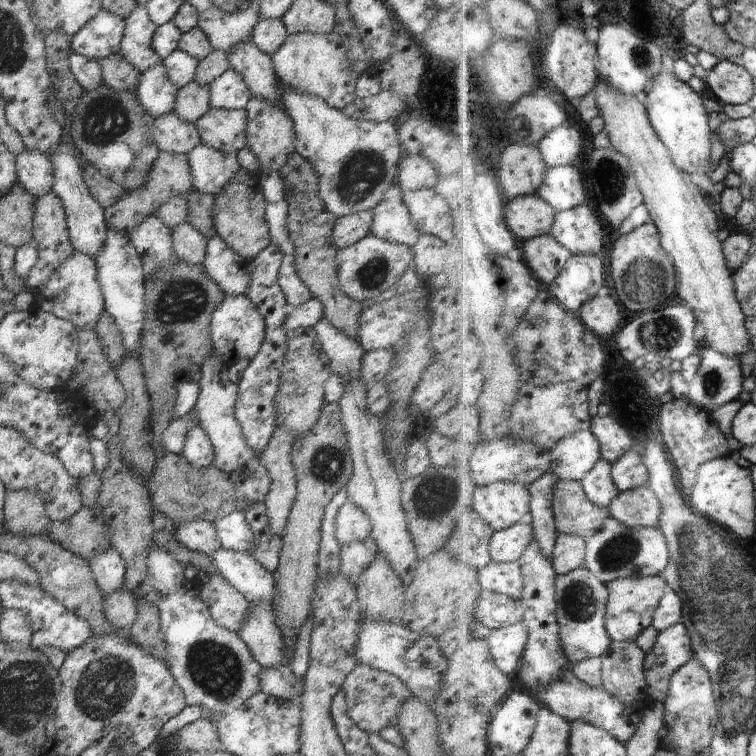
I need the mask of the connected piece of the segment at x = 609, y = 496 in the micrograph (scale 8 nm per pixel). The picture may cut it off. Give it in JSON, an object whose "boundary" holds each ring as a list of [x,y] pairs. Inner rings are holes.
{"boundary":[[[604,458],[600,459],[592,468],[591,474],[582,482],[584,488],[596,504],[610,508],[619,498],[621,490],[613,476],[614,464]]]}

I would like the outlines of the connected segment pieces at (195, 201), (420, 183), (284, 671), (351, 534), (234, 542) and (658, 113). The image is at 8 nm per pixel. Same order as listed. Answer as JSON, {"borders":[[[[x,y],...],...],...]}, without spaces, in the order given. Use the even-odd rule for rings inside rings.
{"borders":[[[[193,189],[184,195],[188,202],[188,222],[207,239],[217,235],[214,229],[215,196]]],[[[405,154],[398,164],[396,183],[402,188],[402,191],[433,189],[438,179],[435,165],[428,162],[424,156]]],[[[289,665],[260,670],[260,691],[276,698],[294,700],[304,692],[304,678],[296,678]]],[[[352,502],[342,505],[336,514],[336,538],[341,545],[349,545],[355,542],[362,542],[372,534],[372,522],[368,514]]],[[[238,509],[228,516],[219,516],[214,521],[214,528],[216,528],[216,538],[222,548],[250,554],[254,534],[242,510]]],[[[665,69],[651,87],[651,90],[647,92],[646,98],[646,105],[652,124],[660,132],[660,138],[664,140],[664,144],[668,144],[668,148],[672,148],[672,156],[675,157],[676,164],[691,174],[704,174],[705,172],[710,174],[715,130],[712,130],[712,126],[710,126],[710,113],[708,113],[708,108],[704,104],[704,98],[702,98],[701,94],[696,92],[692,86],[689,86],[687,81],[680,80],[680,77],[676,76],[674,72]]]]}

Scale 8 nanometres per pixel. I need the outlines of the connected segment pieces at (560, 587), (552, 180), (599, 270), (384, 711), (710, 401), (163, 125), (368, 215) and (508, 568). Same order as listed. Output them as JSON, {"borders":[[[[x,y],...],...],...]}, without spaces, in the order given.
{"borders":[[[[584,566],[567,575],[559,575],[557,580],[558,620],[565,644],[565,649],[572,663],[577,664],[585,659],[598,658],[607,654],[614,642],[607,630],[605,616],[608,614],[611,589],[607,584]]],[[[562,165],[551,168],[538,194],[559,212],[587,202],[586,186],[578,168]]],[[[573,254],[568,266],[551,285],[555,298],[568,310],[580,310],[604,286],[606,264],[598,254]]],[[[362,664],[346,676],[341,690],[345,694],[350,720],[369,734],[379,734],[382,728],[397,724],[402,704],[412,698],[409,688],[397,676]]],[[[704,344],[701,353],[701,367],[692,381],[692,400],[702,408],[720,408],[739,400],[744,392],[744,368],[742,356],[730,356],[714,346]]],[[[174,113],[155,118],[151,133],[159,150],[170,154],[187,155],[202,143],[195,123],[184,122]]],[[[364,210],[335,219],[333,226],[335,248],[337,250],[348,248],[348,246],[356,244],[356,241],[362,240],[364,236],[371,234],[372,219],[373,212],[371,210]]],[[[493,560],[479,574],[485,590],[508,594],[516,600],[523,598],[525,578],[520,561],[506,563]]]]}

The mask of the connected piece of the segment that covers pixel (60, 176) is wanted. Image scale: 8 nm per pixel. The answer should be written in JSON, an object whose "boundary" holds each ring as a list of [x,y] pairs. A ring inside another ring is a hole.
{"boundary":[[[63,140],[58,144],[56,152],[49,156],[52,168],[54,168],[52,191],[61,198],[73,248],[82,252],[82,254],[86,254],[86,256],[90,256],[92,260],[96,260],[96,256],[104,248],[104,236],[106,236],[107,229],[106,217],[104,209],[94,200],[84,182],[83,168],[80,166],[76,150],[77,148],[74,148],[72,144]]]}

